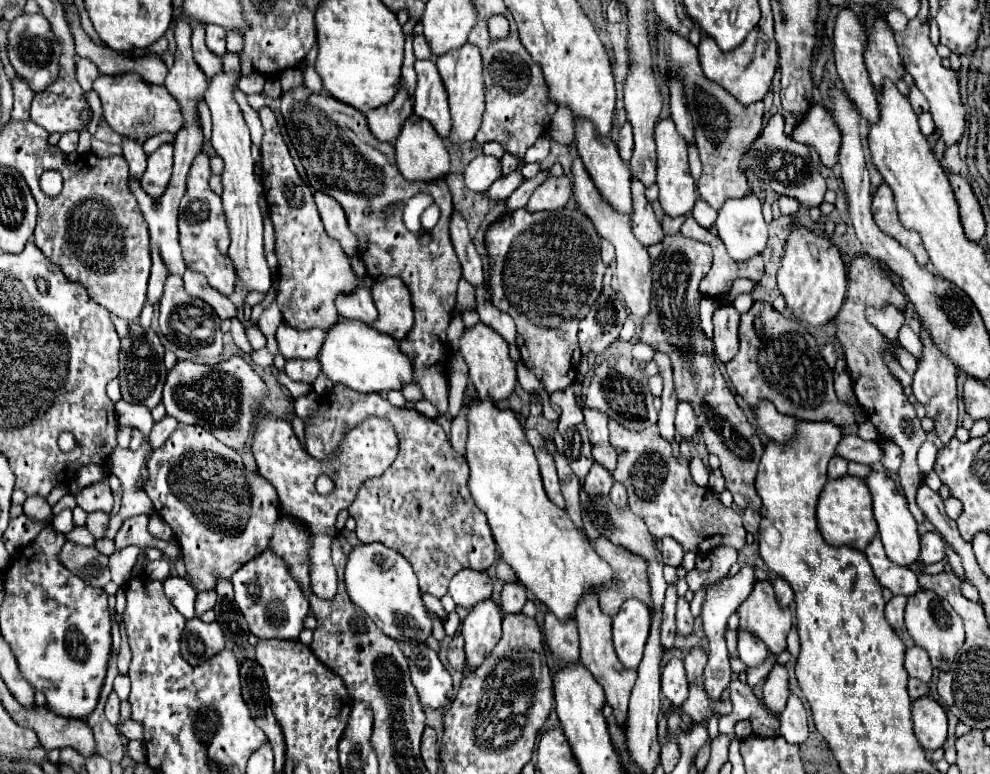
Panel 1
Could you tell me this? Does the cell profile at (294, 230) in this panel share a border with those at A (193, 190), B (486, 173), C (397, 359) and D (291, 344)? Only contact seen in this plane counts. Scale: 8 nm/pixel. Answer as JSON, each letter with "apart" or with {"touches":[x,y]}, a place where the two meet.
{"A":"apart","B":"apart","C":{"touches":[332,324]},"D":{"touches":[302,330]}}

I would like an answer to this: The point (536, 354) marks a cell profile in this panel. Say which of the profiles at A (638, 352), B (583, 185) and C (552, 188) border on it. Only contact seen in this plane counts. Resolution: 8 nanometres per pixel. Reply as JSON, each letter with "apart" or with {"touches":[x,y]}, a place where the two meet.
{"A":"apart","B":{"touches":[589,220]},"C":{"touches":[546,210]}}

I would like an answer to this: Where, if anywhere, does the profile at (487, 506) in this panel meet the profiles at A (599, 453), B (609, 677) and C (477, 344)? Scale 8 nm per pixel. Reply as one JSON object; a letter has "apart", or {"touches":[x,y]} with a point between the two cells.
{"A":"apart","B":{"touches":[579,599]},"C":{"touches":[485,397]}}

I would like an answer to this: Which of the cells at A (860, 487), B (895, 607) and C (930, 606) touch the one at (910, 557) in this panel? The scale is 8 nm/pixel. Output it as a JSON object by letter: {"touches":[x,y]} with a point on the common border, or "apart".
{"A":{"touches":[872,505]},"B":"apart","C":"apart"}

